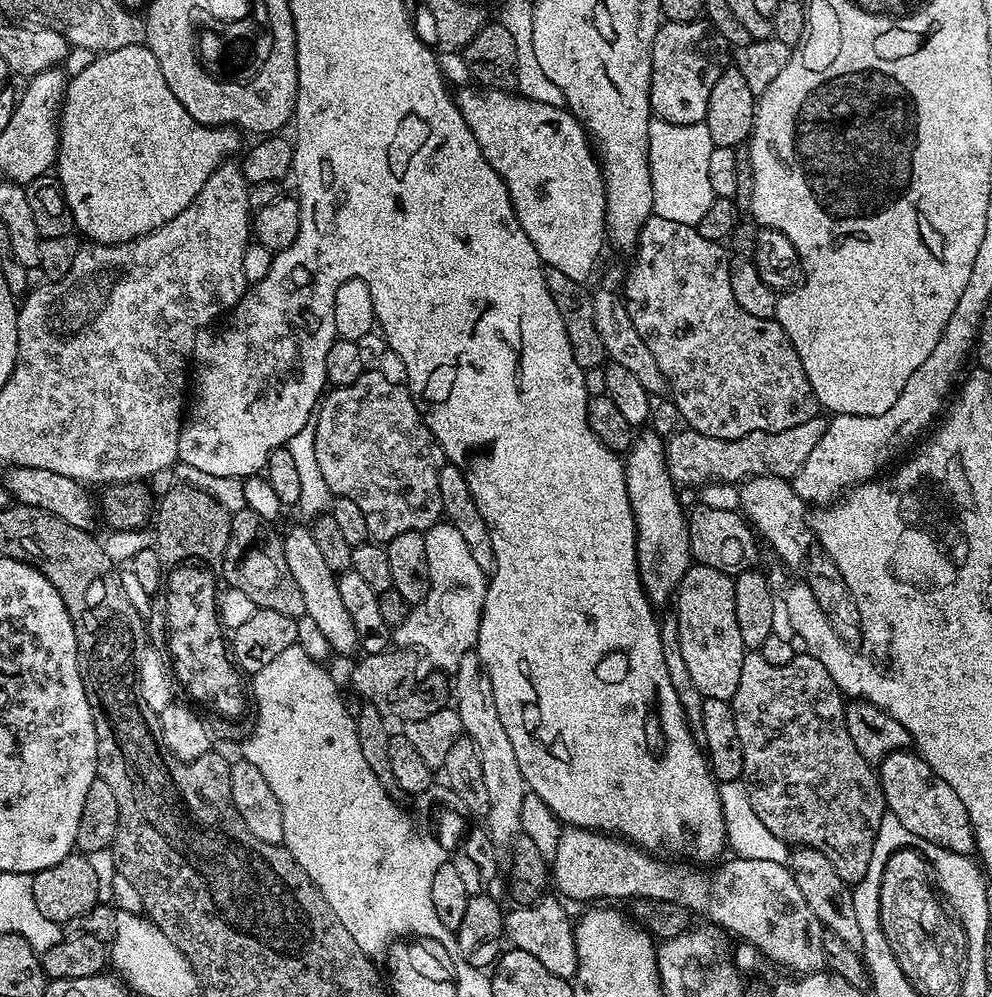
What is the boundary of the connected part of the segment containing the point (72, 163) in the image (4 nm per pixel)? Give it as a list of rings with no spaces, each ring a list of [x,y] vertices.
[[[144,44],[122,46],[122,50],[113,52],[101,52],[89,60],[92,61],[76,77],[72,76],[64,89],[63,103],[60,106],[58,117],[59,144],[54,175],[59,180],[60,189],[64,192],[66,202],[70,206],[76,228],[85,237],[88,235],[89,241],[98,244],[121,244],[158,230],[158,226],[170,222],[170,218],[178,218],[178,214],[182,214],[182,210],[186,210],[186,206],[190,206],[190,202],[194,202],[198,190],[202,190],[202,186],[206,186],[206,178],[210,178],[210,174],[214,174],[214,170],[229,158],[235,157],[232,155],[236,151],[238,151],[237,153],[241,151],[241,133],[231,126],[209,126],[199,124],[194,118],[190,118],[186,106],[182,106],[182,102],[178,102],[178,98],[174,98],[170,86],[166,86],[166,78],[162,78],[162,66],[158,62],[158,58],[154,58],[152,51]]]

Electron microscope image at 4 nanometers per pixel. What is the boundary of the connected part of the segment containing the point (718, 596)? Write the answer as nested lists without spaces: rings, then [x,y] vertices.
[[[693,563],[686,570],[674,597],[674,615],[678,622],[678,642],[686,670],[705,700],[718,698],[729,702],[742,682],[742,662],[746,649],[738,631],[738,614],[734,611],[734,579],[714,566]]]

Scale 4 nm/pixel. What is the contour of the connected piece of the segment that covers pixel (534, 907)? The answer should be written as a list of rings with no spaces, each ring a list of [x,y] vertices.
[[[541,898],[533,904],[521,904],[513,907],[504,917],[504,930],[511,947],[526,950],[550,970],[566,981],[571,981],[576,974],[576,934],[574,922],[568,918],[559,899]]]

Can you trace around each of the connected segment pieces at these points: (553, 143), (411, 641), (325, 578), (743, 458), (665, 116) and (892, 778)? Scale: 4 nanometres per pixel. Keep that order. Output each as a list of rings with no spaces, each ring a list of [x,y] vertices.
[[[465,86],[461,87],[455,93],[454,99],[458,110],[462,114],[462,118],[466,122],[466,126],[470,126],[470,130],[474,134],[474,138],[486,158],[486,162],[490,162],[492,169],[503,178],[506,190],[510,194],[510,202],[512,203],[513,210],[516,212],[518,222],[522,226],[522,230],[526,230],[526,238],[530,238],[530,242],[534,242],[534,250],[538,250],[541,260],[544,261],[547,267],[553,268],[554,270],[562,270],[562,274],[566,274],[570,278],[581,282],[587,281],[587,276],[595,270],[596,263],[600,260],[600,251],[604,248],[604,240],[606,244],[606,225],[604,222],[606,194],[604,193],[604,173],[600,171],[600,161],[594,151],[593,145],[590,143],[588,133],[584,130],[584,125],[576,119],[575,115],[567,107],[546,106],[542,102],[528,100],[515,91],[505,90],[503,88]]]
[[[436,524],[424,533],[424,537],[430,566],[430,594],[409,611],[402,626],[391,629],[390,640],[397,649],[424,652],[425,658],[436,667],[433,669],[452,674],[465,654],[475,649],[489,577],[482,566],[478,566],[474,554],[470,554],[470,546],[466,546],[465,539],[453,524]]]
[[[292,528],[282,537],[286,566],[290,566],[290,574],[294,577],[302,599],[306,601],[304,615],[315,621],[323,637],[329,642],[331,651],[337,656],[352,656],[361,651],[360,635],[342,603],[342,594],[338,591],[337,573],[326,566],[323,555],[318,551],[318,542],[314,542],[312,528]]]
[[[823,415],[812,416],[802,426],[794,426],[790,430],[777,432],[755,432],[742,438],[727,440],[726,438],[710,438],[706,434],[698,434],[691,430],[683,430],[677,436],[668,436],[666,451],[668,469],[677,485],[700,484],[707,476],[716,480],[736,480],[743,482],[750,476],[768,473],[774,476],[795,478],[806,466],[806,458],[810,458],[810,450],[818,446],[828,429],[828,420]]]
[[[703,19],[661,23],[652,51],[650,102],[653,113],[659,119],[675,124],[701,123],[710,102],[710,90],[714,90],[714,82],[718,82],[721,71],[729,64],[729,45]]]
[[[912,750],[891,752],[879,764],[878,775],[884,791],[887,811],[896,816],[898,822],[902,822],[902,826],[906,826],[906,830],[910,830],[910,834],[914,834],[923,840],[929,840],[932,844],[940,844],[943,848],[951,848],[954,852],[968,854],[973,851],[972,819],[966,810],[966,806],[962,806],[962,798],[958,798],[958,794],[954,794],[952,787],[930,767],[923,756]]]

